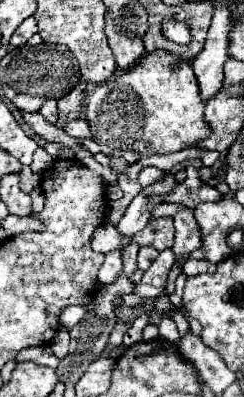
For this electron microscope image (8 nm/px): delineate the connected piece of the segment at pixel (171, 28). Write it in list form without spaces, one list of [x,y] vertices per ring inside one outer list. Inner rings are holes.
[[[168,20],[168,22],[164,22],[162,32],[176,44],[188,44],[190,42],[190,32],[188,32],[188,26],[184,22]]]

